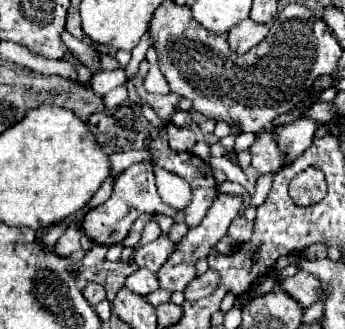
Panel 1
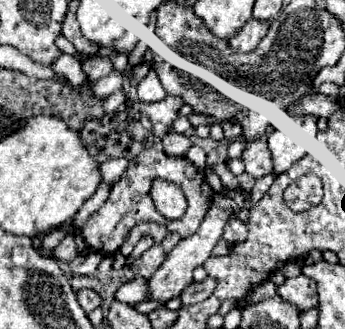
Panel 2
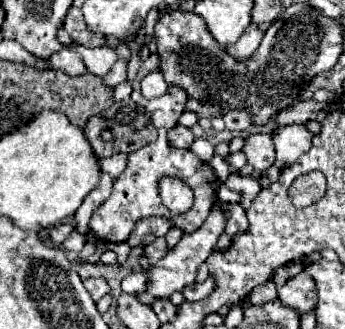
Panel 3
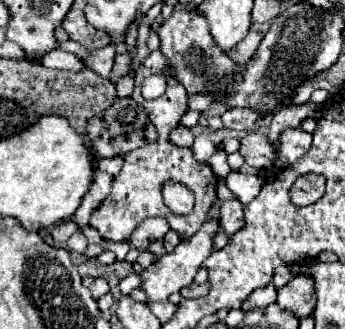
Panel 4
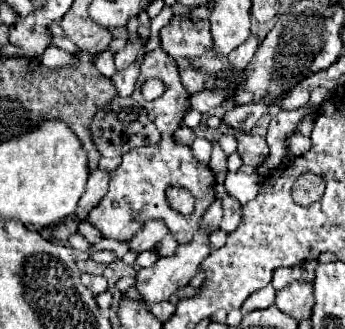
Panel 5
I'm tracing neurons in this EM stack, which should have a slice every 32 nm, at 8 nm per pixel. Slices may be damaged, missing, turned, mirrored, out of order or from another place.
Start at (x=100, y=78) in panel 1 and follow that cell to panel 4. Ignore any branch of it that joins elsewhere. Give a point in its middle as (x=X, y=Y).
(x=122, y=65)

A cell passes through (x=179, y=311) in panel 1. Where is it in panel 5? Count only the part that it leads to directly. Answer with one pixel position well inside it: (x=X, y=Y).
(x=164, y=311)

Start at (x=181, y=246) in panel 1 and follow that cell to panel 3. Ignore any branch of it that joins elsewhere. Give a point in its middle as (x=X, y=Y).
(x=180, y=268)

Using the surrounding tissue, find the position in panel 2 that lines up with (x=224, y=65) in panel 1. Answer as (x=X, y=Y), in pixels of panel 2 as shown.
(x=226, y=62)

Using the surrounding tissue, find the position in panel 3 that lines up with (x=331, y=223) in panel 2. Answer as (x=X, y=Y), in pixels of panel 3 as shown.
(x=333, y=220)

